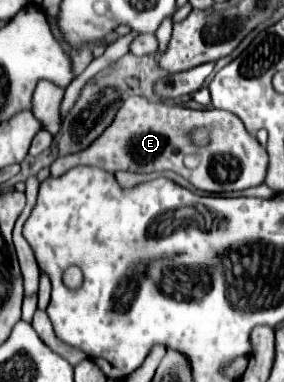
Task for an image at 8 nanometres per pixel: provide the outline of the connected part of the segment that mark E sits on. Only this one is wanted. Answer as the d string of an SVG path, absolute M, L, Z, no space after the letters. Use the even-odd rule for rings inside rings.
M128 97L106 133L102 133L102 137L94 141L90 149L74 153L72 157L58 157L50 166L50 175L60 177L76 165L92 165L112 175L118 171L174 171L200 191L228 193L264 183L268 171L268 153L258 139L244 129L244 123L234 113L218 109L194 111L180 105L168 105L164 101L148 101L146 97ZM182 123L206 125L212 131L212 145L206 149L196 149L182 133Z

